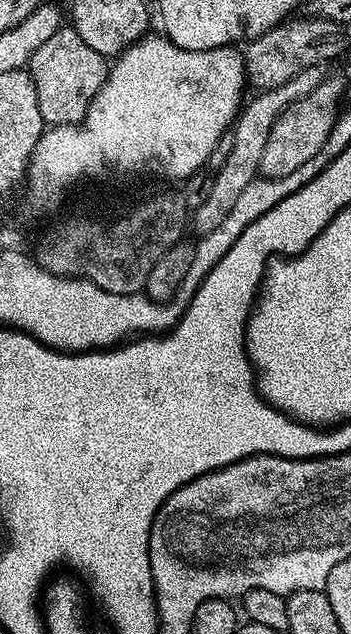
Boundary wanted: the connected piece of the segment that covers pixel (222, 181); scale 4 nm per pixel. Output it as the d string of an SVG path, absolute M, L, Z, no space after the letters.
M318 66L305 68L305 72L293 76L293 80L281 84L281 88L256 93L254 95L256 98L252 102L250 99L240 109L239 116L233 123L235 139L232 140L219 171L214 171L213 188L209 192L209 197L205 204L201 204L201 208L193 211L193 230L195 226L196 235L202 236L213 232L213 228L218 228L225 220L225 216L229 216L233 203L240 198L241 192L245 192L245 188L249 188L249 184L256 181L261 152L265 152L265 144L269 140L269 132L273 128L276 116L289 104L309 96L309 92L313 92L313 88L317 88L317 84L322 82L324 77L324 71Z

